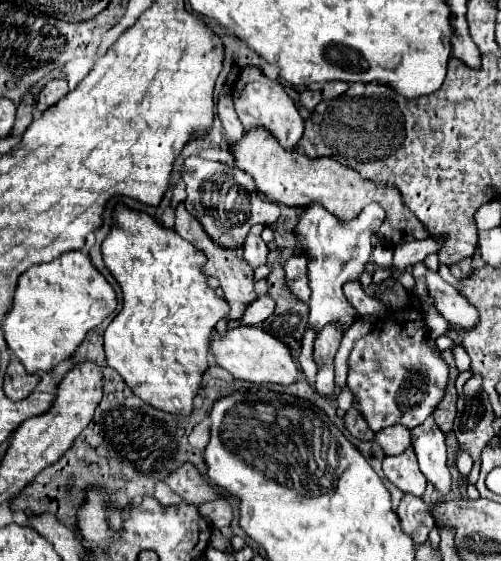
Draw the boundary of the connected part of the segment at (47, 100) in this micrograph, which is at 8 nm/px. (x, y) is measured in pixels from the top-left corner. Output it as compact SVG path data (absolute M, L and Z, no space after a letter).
M52 79L52 81L48 81L48 83L42 87L42 91L38 93L36 107L38 107L40 111L44 111L44 109L52 107L54 103L58 103L68 91L70 91L70 89L68 89L68 81L66 81L66 79Z

